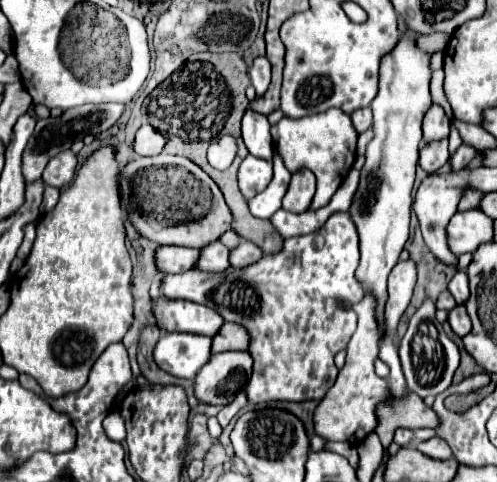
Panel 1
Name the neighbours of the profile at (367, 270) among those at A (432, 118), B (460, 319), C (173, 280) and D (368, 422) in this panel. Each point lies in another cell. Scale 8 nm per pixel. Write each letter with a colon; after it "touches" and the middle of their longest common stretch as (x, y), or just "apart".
A: touches (422, 122)
B: apart
C: touches (359, 250)
D: touches (376, 301)

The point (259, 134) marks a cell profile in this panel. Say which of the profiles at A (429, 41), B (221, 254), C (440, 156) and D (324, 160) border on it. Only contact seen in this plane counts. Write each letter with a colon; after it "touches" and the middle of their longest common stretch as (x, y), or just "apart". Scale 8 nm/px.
A: apart
B: apart
C: apart
D: touches (272, 139)

